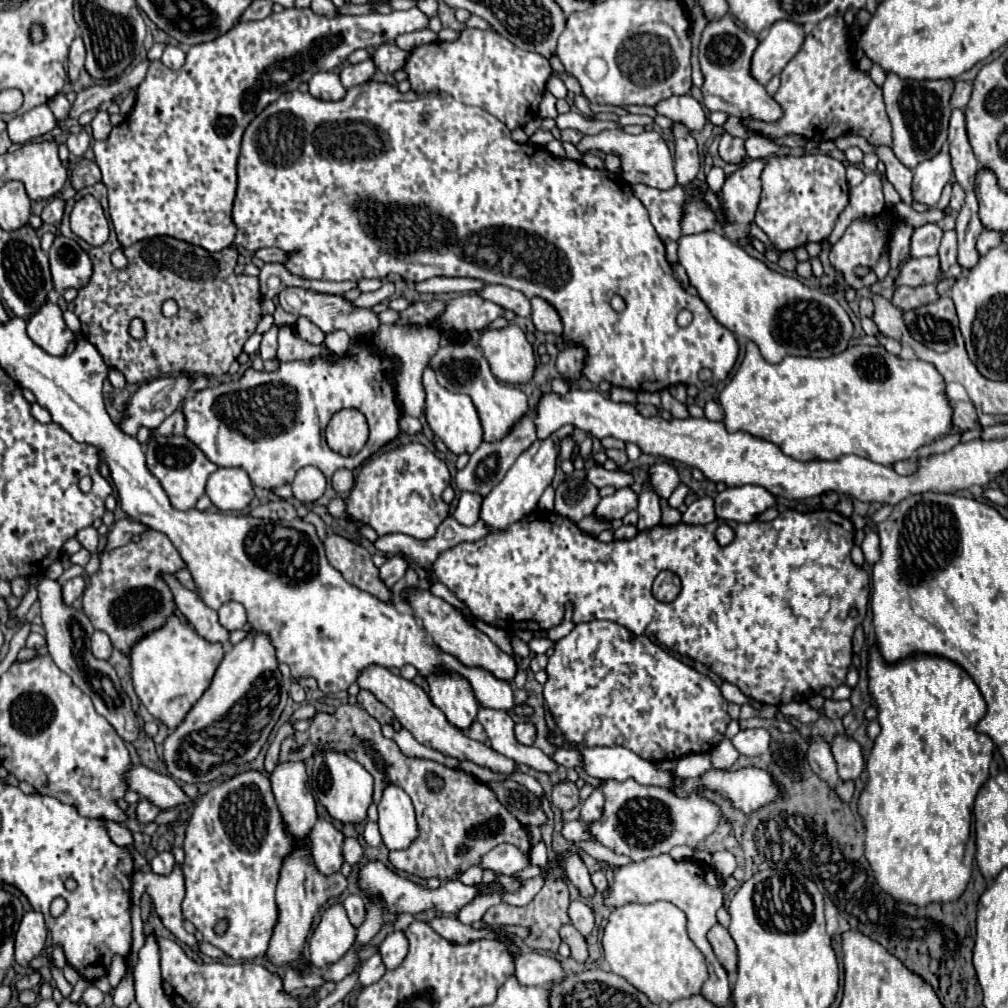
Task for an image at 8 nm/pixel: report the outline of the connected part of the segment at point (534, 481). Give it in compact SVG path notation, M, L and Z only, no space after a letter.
M563 426L557 432L553 432L549 438L545 440L535 440L517 460L515 464L509 468L509 472L505 474L505 478L483 498L483 506L481 506L481 520L491 526L495 532L507 530L513 522L519 522L525 514L533 512L537 508L537 502L543 494L543 490L551 484L553 476L555 476L555 464L557 464L557 444L571 436L573 428L571 426Z

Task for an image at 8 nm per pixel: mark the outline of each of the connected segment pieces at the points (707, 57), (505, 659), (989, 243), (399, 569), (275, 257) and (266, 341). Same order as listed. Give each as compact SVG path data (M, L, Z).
M727 14L719 22L709 22L701 34L699 64L703 74L703 102L713 110L721 110L737 118L755 118L761 122L777 122L783 116L783 108L765 92L765 88L749 74L751 56L757 48L757 38L741 30Z
M409 590L405 592L405 598L409 600L411 608L415 610L415 616L419 618L419 622L423 624L425 632L429 634L429 638L433 640L435 646L439 646L445 654L455 656L463 666L467 668L487 668L487 672L491 672L497 680L507 680L511 682L517 674L517 664L513 660L513 656L501 652L487 634L483 634L481 630L477 630L475 626L471 626L451 604L447 604L443 598L433 596L429 590Z
M987 230L981 232L981 234L979 234L979 240L977 240L977 252L979 252L979 258L985 256L991 248L999 246L1003 240L1005 240L1005 236L1003 236L1001 232L987 232Z
M391 556L379 570L381 570L381 580L391 588L407 572L407 560L403 556Z
M259 248L255 252L255 256L263 262L285 262L285 258L287 258L283 254L283 250L279 250L279 248Z
M271 326L261 340L261 348L259 348L259 356L263 360L275 360L277 356L277 326Z

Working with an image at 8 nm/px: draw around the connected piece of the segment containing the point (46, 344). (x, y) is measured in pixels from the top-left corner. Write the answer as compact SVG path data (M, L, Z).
M47 300L47 304L43 304L43 308L39 308L39 312L31 316L31 320L27 320L27 336L47 354L55 356L63 356L67 344L79 340L65 326L61 308L51 300Z

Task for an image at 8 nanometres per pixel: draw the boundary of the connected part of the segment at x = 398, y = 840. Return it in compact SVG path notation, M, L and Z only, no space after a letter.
M387 786L379 802L379 830L389 850L409 848L419 836L411 798L397 786Z

